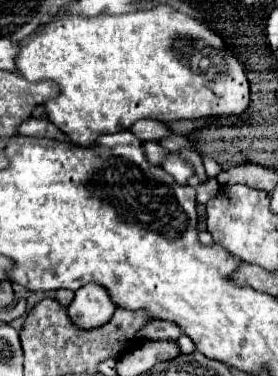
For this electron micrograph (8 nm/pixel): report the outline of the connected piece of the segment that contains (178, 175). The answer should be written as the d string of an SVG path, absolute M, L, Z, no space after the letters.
M169 154L161 166L163 166L163 170L169 172L179 184L187 184L187 180L195 174L193 166L185 164L177 154Z

